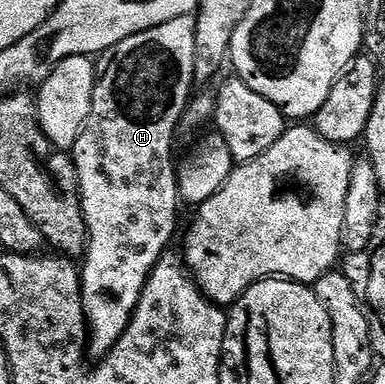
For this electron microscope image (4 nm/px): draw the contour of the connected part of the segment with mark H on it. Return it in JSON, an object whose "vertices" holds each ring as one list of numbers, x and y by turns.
{"vertices":[[194,16,169,19,169,23,161,23,161,27,149,27,149,31,129,35,129,39,121,39,117,47,98,58,91,114,73,150,79,202,87,224,87,252,81,261,81,280,83,314,87,320,92,358,106,357,117,339,125,335,153,267,172,248,181,198,177,165,174,160,171,162,171,148,175,145,179,121,197,85,196,59]]}

